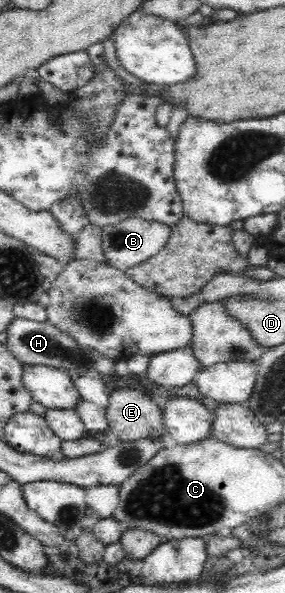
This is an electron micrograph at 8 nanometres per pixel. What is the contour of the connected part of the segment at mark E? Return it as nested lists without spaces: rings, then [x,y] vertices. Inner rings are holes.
[[[122,387],[110,391],[108,407],[106,407],[106,421],[108,431],[116,433],[121,442],[156,438],[164,434],[163,412],[159,399],[134,388]]]

